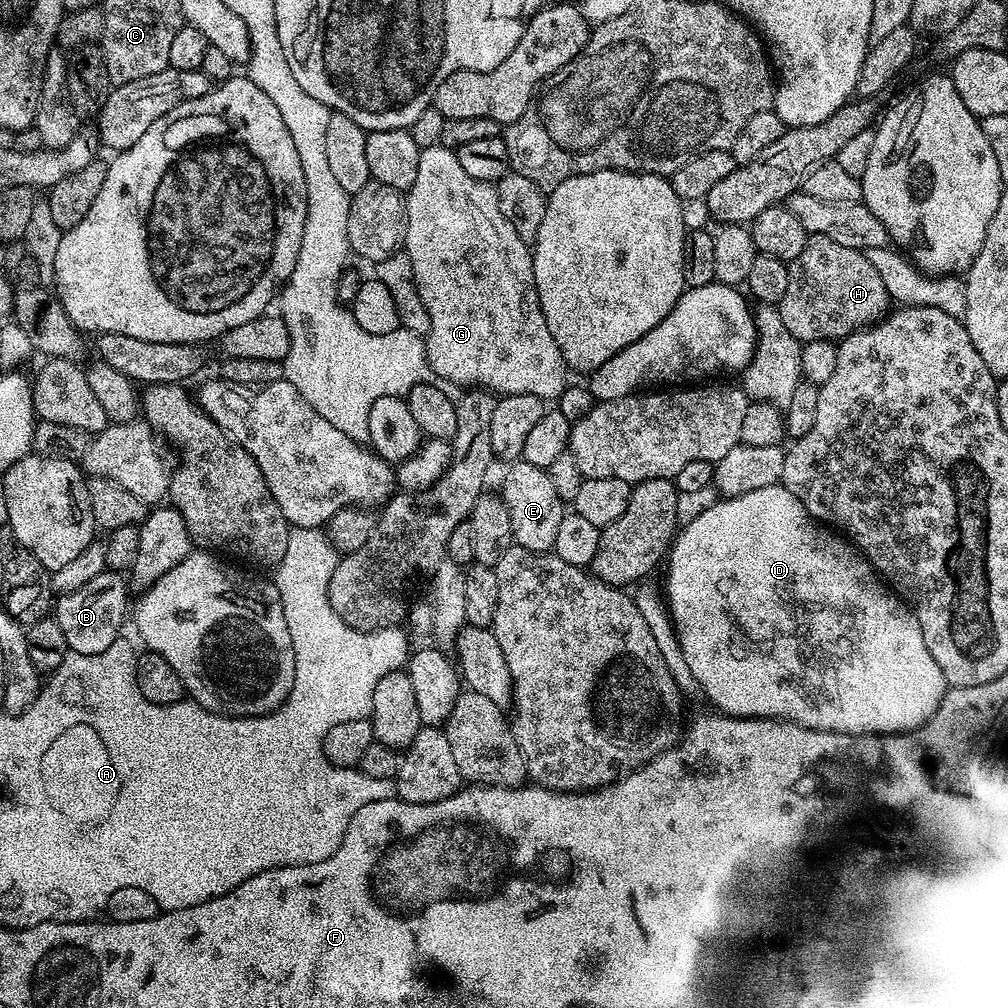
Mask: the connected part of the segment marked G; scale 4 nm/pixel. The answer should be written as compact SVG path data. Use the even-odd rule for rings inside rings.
M437 146L422 148L418 158L418 175L414 178L414 186L406 193L406 238L403 251L410 258L410 266L414 266L414 278L418 286L418 294L430 313L430 330L424 340L424 349L428 355L428 364L437 377L442 376L452 384L463 386L479 386L487 388L493 394L509 396L510 394L534 394L553 392L560 397L565 387L570 384L570 369L562 358L562 350L558 350L558 342L554 342L554 334L550 334L550 326L546 326L546 318L542 314L542 306L538 302L538 290L534 282L534 266L532 265L532 248L514 231L514 226L506 222L506 214L498 206L498 198L493 185L482 182L478 178L470 178L466 170L458 162L455 151L451 148Z

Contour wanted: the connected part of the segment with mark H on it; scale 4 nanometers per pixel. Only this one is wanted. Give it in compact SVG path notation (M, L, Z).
M812 234L809 235L806 246L802 246L802 254L798 254L798 258L788 264L786 294L782 294L778 307L782 322L786 322L786 330L790 330L794 338L802 342L814 339L839 342L851 332L859 332L861 328L879 321L889 311L890 301L882 277L861 249L842 246L830 238Z

